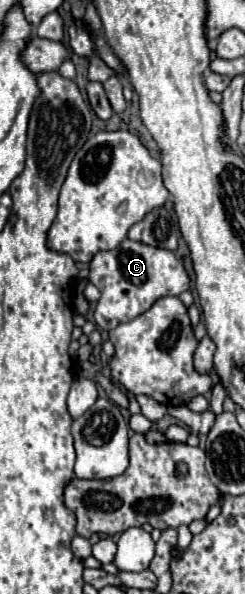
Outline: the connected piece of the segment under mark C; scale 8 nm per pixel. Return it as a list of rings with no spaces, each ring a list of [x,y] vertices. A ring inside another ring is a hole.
[[[124,239],[120,249],[122,251],[100,251],[90,263],[90,281],[102,293],[94,309],[94,321],[102,331],[110,331],[120,323],[138,317],[160,297],[178,297],[180,293],[190,291],[190,277],[184,269],[184,263],[172,251],[142,245],[130,239]]]

